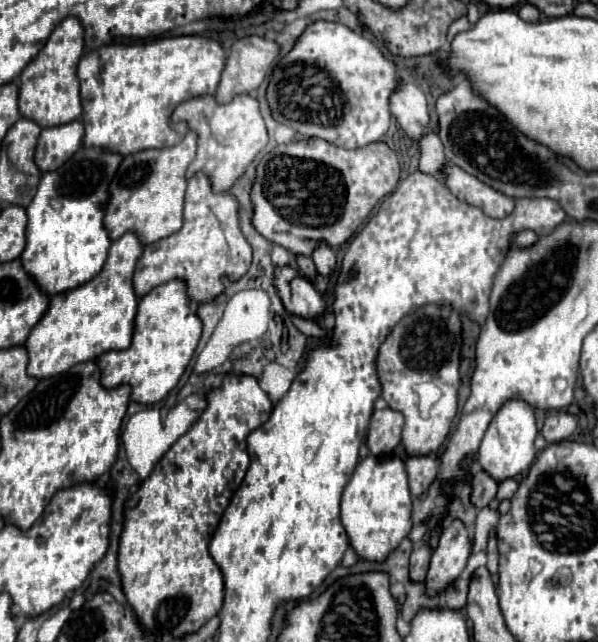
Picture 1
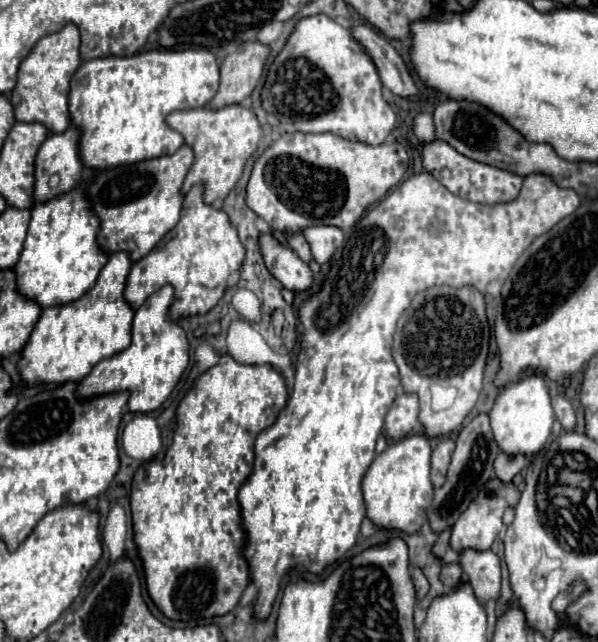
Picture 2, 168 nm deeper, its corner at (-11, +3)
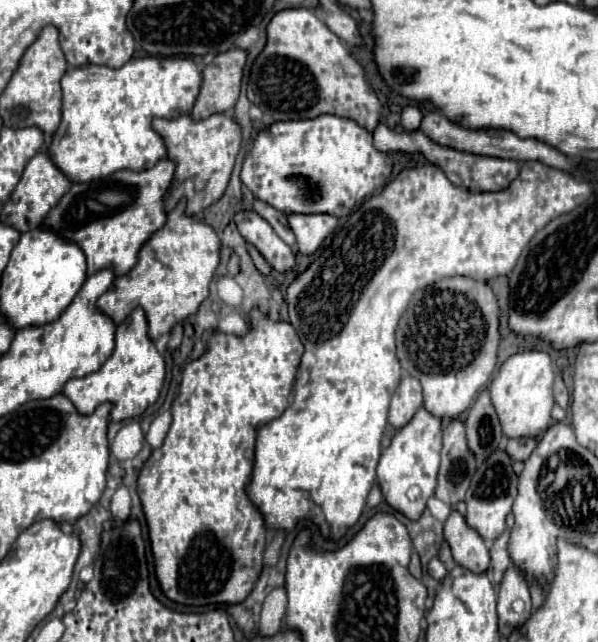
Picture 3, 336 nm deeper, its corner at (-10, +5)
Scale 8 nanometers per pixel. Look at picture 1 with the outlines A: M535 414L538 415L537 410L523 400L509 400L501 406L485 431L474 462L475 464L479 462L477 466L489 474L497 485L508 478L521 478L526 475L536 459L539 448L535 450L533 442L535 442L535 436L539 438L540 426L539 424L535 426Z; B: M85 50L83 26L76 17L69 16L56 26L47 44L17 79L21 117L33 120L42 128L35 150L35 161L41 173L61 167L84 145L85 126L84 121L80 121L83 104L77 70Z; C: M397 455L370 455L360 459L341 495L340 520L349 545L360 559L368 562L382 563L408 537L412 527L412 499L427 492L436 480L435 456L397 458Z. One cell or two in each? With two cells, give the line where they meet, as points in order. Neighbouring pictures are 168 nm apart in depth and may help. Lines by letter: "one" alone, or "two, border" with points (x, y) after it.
A: one
B: two, border (79, 120), (72, 119), (65, 123), (53, 124), (42, 129)
C: two, border (404, 458), (403, 464), (406, 471), (408, 489), (412, 498)

